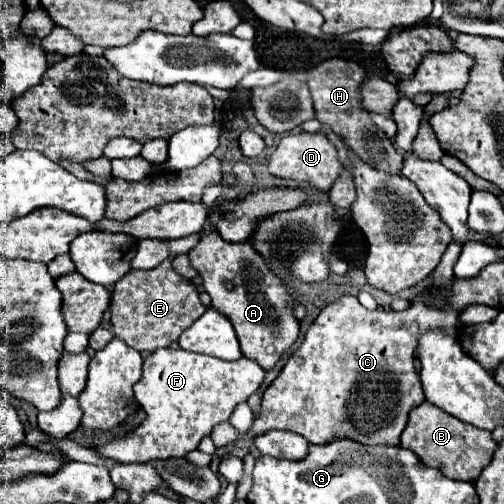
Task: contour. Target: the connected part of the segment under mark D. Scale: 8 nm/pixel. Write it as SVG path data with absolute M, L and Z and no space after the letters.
M323 132L287 134L285 138L281 138L275 152L269 156L269 172L273 176L307 184L309 188L313 188L321 194L331 190L333 182L341 176L341 170L343 170L343 164L339 162L337 148L329 142L329 138Z

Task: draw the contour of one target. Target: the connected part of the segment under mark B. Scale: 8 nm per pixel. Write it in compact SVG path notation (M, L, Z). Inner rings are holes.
M425 400L421 406L411 410L409 422L401 434L401 446L413 450L425 466L441 468L447 478L475 482L483 468L491 462L497 442L491 438L491 432L461 422Z

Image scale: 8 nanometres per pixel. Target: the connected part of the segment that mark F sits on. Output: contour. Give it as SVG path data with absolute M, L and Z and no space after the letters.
M181 348L155 350L145 358L143 376L133 386L137 402L147 412L145 422L131 436L113 440L97 452L123 464L185 456L199 446L203 436L211 434L213 426L229 420L235 406L255 394L263 380L265 370L249 358L225 362Z

